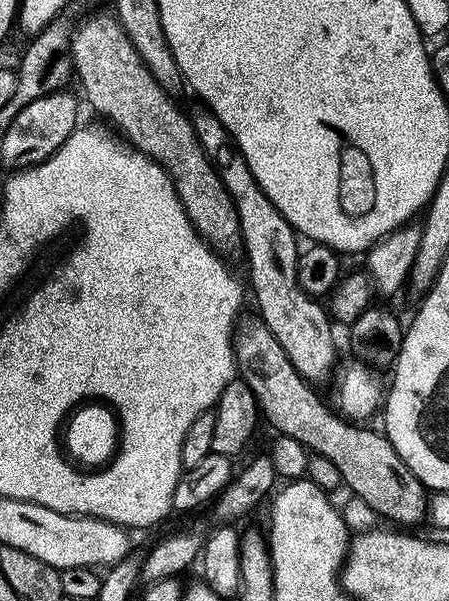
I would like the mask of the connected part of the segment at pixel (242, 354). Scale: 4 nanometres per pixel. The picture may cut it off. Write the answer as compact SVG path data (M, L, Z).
M257 318L250 319L247 323L239 322L234 333L234 362L237 374L252 389L258 402L261 416L271 423L277 434L296 437L306 447L307 451L315 456L323 455L332 466L338 470L338 475L350 486L349 494L355 499L364 501L376 514L379 520L391 519L391 524L418 523L428 515L428 491L421 481L414 476L412 469L408 469L406 462L398 456L396 449L390 444L389 439L381 430L373 431L370 425L355 425L345 418L339 417L333 410L322 404L322 399L317 395L315 388L302 378L292 365L292 361L284 353L280 342L272 335L272 331Z

